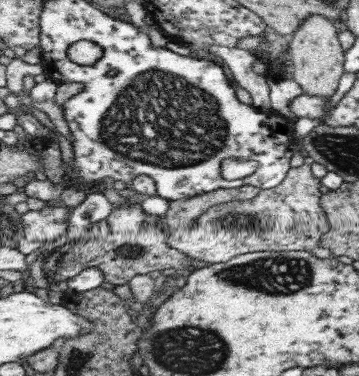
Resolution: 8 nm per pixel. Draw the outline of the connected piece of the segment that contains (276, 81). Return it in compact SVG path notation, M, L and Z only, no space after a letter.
M265 75L269 86L270 110L286 119L295 118L295 114L289 111L289 102L303 94L302 89L291 78Z

